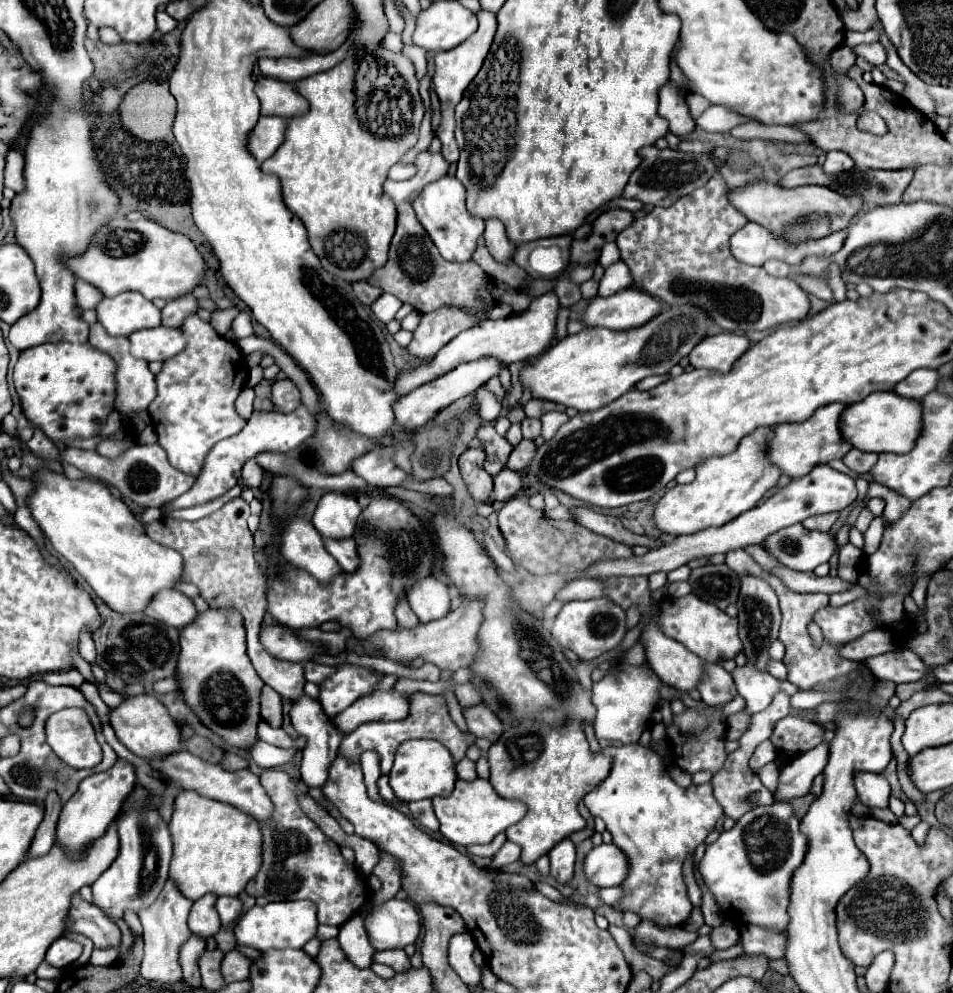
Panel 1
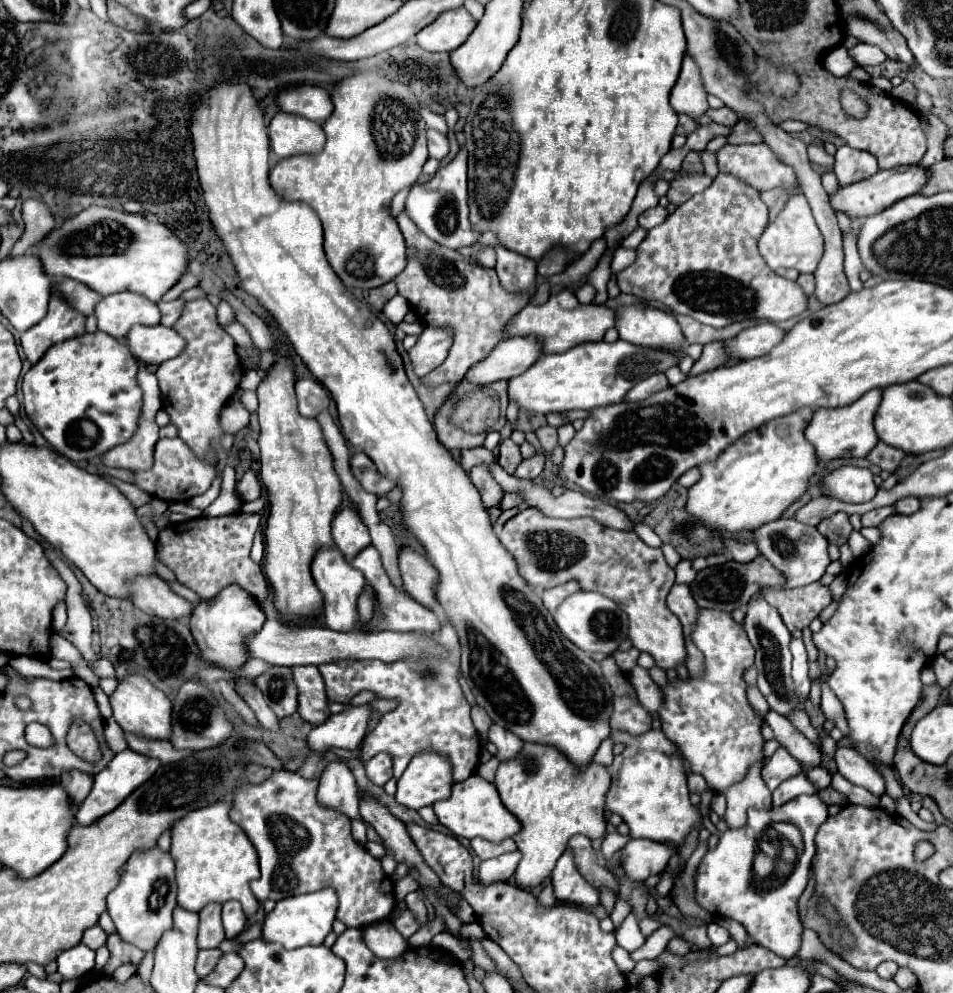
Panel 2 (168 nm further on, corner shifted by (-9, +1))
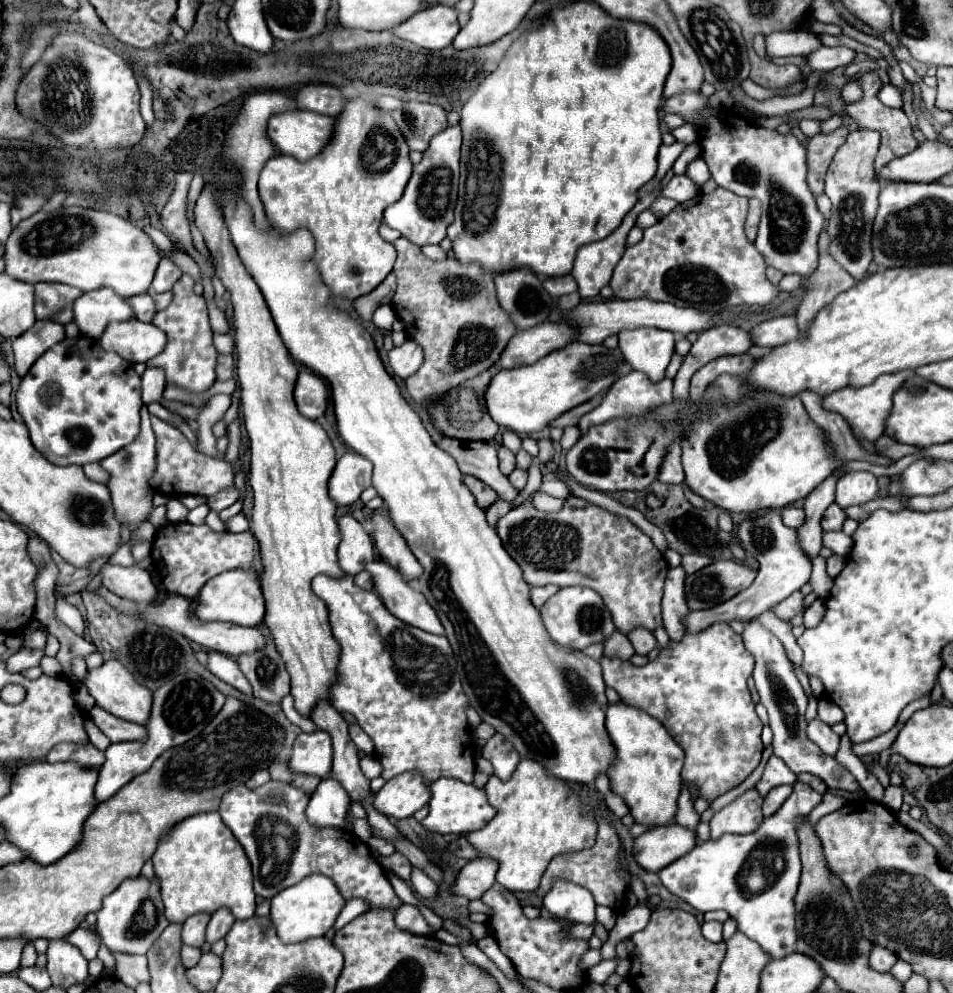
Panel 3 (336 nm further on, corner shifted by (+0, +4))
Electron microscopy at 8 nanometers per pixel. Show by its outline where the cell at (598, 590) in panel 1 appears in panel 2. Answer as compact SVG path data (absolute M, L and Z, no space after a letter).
M566 582L566 584L560 584L560 586L556 586L556 588L544 590L542 602L544 602L546 610L554 612L554 610L564 602L564 598L568 598L570 594L574 594L574 592L578 592L578 590L580 590L580 586L578 586L576 582Z

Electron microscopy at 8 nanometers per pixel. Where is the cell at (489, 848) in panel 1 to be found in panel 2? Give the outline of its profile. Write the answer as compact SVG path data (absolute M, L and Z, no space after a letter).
M474 838L474 840L470 840L470 844L472 844L472 848L474 848L474 852L476 852L476 856L478 856L480 860L496 858L496 856L500 856L500 854L506 854L506 852L514 852L514 850L516 850L516 844L514 844L512 838L506 838L506 840L498 842L498 844L488 842L488 840L484 840L484 838Z

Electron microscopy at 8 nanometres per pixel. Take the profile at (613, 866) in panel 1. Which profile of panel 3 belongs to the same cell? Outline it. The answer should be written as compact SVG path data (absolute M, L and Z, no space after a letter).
M671 823L665 827L653 827L639 835L633 843L633 855L639 867L657 873L695 845L695 831Z

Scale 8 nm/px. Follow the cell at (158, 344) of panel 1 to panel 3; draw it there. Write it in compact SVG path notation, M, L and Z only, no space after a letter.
M139 319L109 323L99 343L105 349L115 349L123 359L131 363L147 363L159 355L167 345L167 335L153 323Z

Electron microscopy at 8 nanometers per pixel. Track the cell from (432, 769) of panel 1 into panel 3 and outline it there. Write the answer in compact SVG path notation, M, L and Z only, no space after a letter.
M417 771L397 775L389 779L379 793L375 793L375 809L393 819L411 817L415 811L425 807L431 799L429 787L421 783Z

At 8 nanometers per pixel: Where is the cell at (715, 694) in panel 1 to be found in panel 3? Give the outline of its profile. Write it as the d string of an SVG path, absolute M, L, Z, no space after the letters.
M683 567L669 569L667 581L665 581L665 593L663 593L663 625L669 633L671 641L681 641L685 635L685 615L689 615L689 607L685 603L683 583L685 583L685 571Z

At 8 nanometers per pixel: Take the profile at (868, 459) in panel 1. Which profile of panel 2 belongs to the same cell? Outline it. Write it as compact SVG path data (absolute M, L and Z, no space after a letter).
M878 442L878 444L874 446L874 450L872 450L866 458L868 458L872 464L880 466L882 470L894 472L906 456L908 456L908 454L906 454L904 450L898 450L898 448L894 448L894 446L888 446L888 444L884 444L884 442Z

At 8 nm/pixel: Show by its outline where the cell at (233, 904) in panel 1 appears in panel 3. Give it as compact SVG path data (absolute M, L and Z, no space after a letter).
M217 909L211 915L211 921L207 925L207 941L215 943L217 939L223 939L229 933L233 923L235 923L235 917L229 909Z

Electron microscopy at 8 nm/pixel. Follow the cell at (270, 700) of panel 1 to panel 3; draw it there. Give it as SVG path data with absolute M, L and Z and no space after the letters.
M265 625L263 631L269 639L269 645L255 655L237 657L237 663L251 683L255 697L263 699L265 703L281 703L281 699L289 695L289 675Z

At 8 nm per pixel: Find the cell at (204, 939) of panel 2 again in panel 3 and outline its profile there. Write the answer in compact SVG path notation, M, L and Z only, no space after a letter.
M195 913L183 923L183 943L201 947L205 943L205 931L211 915L209 913Z

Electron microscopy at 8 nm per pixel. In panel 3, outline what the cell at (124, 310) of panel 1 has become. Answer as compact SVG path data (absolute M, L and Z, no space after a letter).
M109 287L83 293L75 301L73 311L81 333L93 339L99 339L111 321L133 319L133 307L129 307L129 301L121 299L115 291L109 291Z

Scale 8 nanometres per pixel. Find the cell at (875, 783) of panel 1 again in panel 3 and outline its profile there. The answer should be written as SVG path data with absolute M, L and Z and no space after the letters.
M817 717L813 721L809 721L807 725L807 737L819 745L819 749L825 753L825 755L835 755L837 749L839 749L839 735L835 735L831 731L829 725L821 723Z

